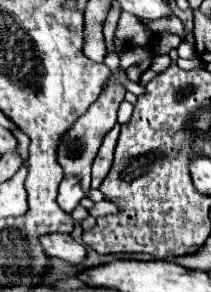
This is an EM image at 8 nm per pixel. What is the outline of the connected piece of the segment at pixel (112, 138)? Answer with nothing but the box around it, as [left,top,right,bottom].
[91,124,119,188]

